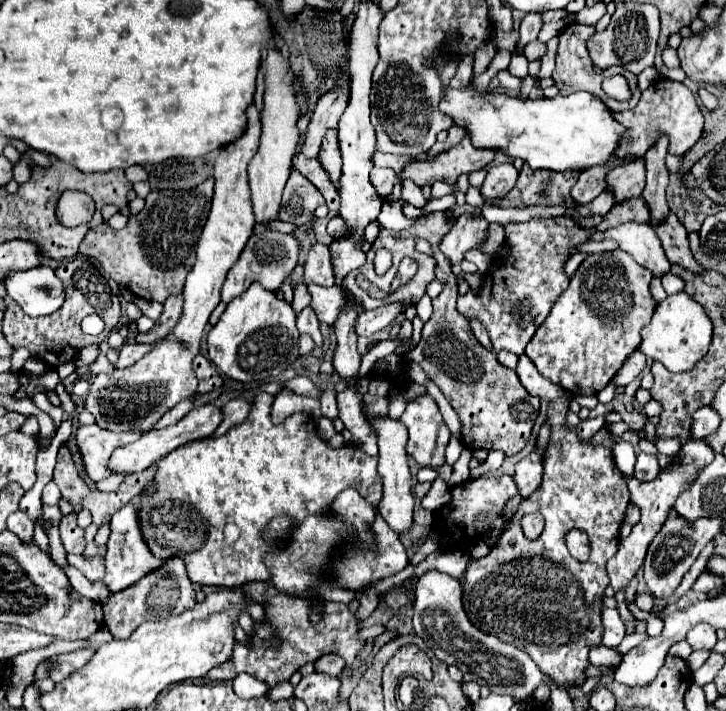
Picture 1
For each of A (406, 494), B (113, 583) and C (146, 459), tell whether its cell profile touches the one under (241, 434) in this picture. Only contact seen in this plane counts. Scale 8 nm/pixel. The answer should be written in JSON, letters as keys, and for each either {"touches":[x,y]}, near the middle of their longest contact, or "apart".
{"A":{"touches":[379,474]},"B":{"touches":[142,535]},"C":{"touches":[183,444]}}

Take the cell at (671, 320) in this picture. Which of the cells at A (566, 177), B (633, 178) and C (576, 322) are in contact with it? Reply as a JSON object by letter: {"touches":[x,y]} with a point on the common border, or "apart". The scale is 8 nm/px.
{"A":"apart","B":"apart","C":{"touches":[644,325]}}

